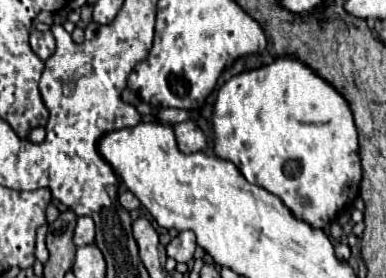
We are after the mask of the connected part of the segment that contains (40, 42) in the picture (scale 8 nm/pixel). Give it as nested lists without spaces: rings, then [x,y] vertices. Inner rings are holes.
[[[34,30],[34,32],[30,34],[30,46],[32,46],[32,50],[36,52],[36,56],[38,56],[40,60],[48,60],[48,58],[54,54],[56,42],[54,42],[54,36],[52,36],[50,30],[46,30],[46,32]]]

